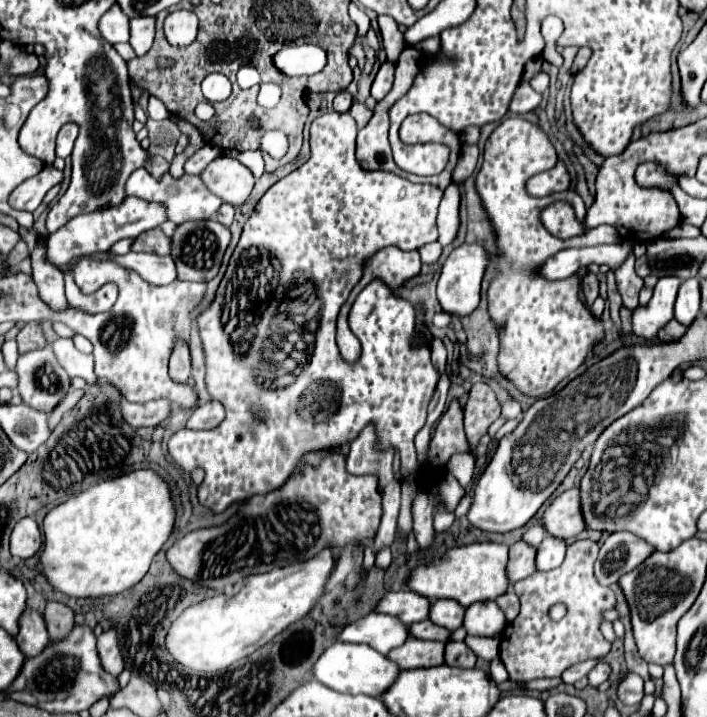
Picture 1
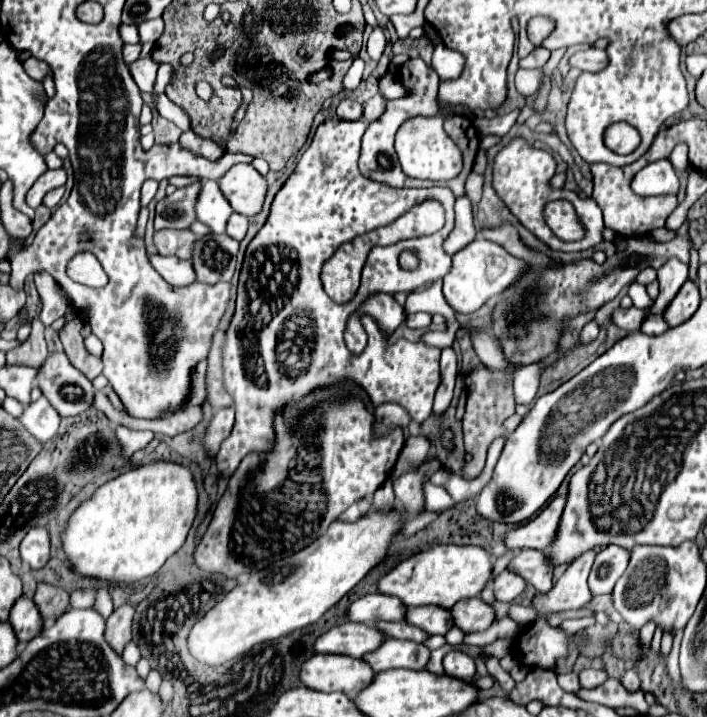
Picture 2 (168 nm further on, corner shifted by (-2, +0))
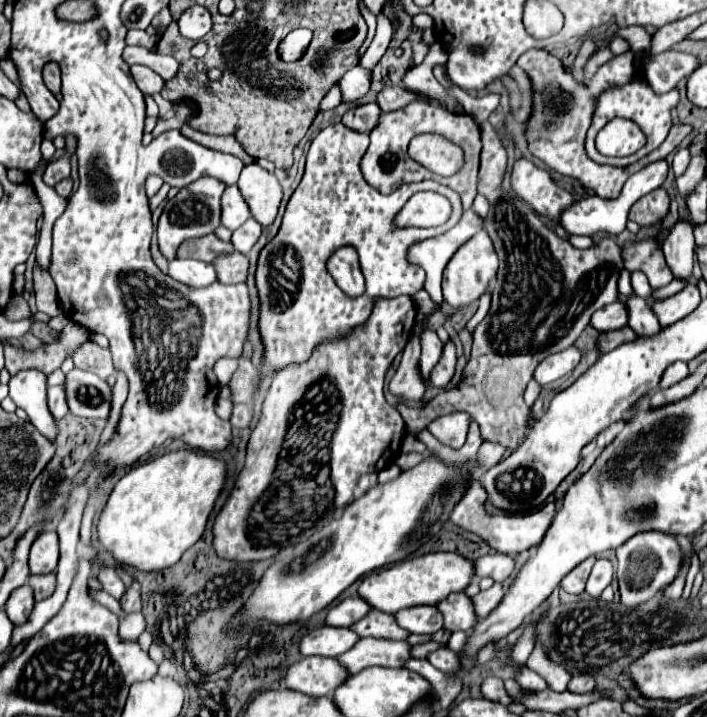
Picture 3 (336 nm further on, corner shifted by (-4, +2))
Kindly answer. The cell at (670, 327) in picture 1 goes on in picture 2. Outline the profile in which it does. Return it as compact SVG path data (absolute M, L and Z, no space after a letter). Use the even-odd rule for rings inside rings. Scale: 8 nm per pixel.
M649 313L649 315L647 315L647 319L643 321L641 333L645 333L645 335L661 335L661 333L665 333L667 329L669 329L669 327L667 327L667 323L663 321L663 317L661 317L661 315Z

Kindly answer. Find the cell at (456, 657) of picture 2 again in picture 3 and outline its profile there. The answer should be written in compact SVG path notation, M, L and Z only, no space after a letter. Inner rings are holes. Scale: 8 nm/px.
M449 647L431 653L427 659L431 661L433 667L437 667L437 669L441 669L445 673L455 673L455 671L459 673L461 671L461 659L459 659L459 655L455 651L451 651Z

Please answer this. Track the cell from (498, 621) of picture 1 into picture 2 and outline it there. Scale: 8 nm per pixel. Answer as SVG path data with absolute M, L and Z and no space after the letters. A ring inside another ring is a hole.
M471 597L467 601L457 601L451 607L451 617L453 625L463 633L473 633L479 629L487 629L495 621L495 611L479 597Z

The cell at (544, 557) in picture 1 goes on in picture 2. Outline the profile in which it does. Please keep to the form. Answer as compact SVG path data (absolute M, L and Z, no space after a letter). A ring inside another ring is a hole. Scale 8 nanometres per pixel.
M523 549L519 551L519 555L515 555L507 569L511 569L513 573L519 573L529 585L533 585L539 593L547 593L551 589L551 577L553 577L553 569L545 559L543 551L535 551L535 549Z

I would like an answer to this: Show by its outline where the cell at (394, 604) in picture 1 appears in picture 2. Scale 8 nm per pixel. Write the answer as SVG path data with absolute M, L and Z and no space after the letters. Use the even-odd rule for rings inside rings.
M373 593L353 601L345 615L349 621L365 625L373 625L375 621L403 621L405 605L395 597Z

